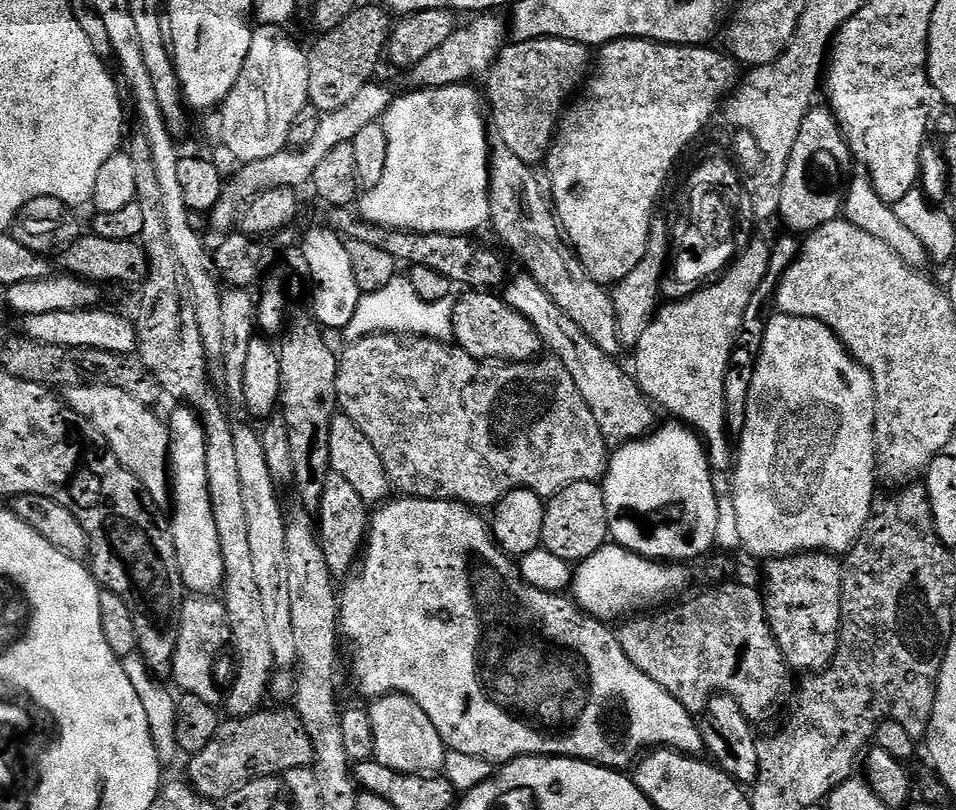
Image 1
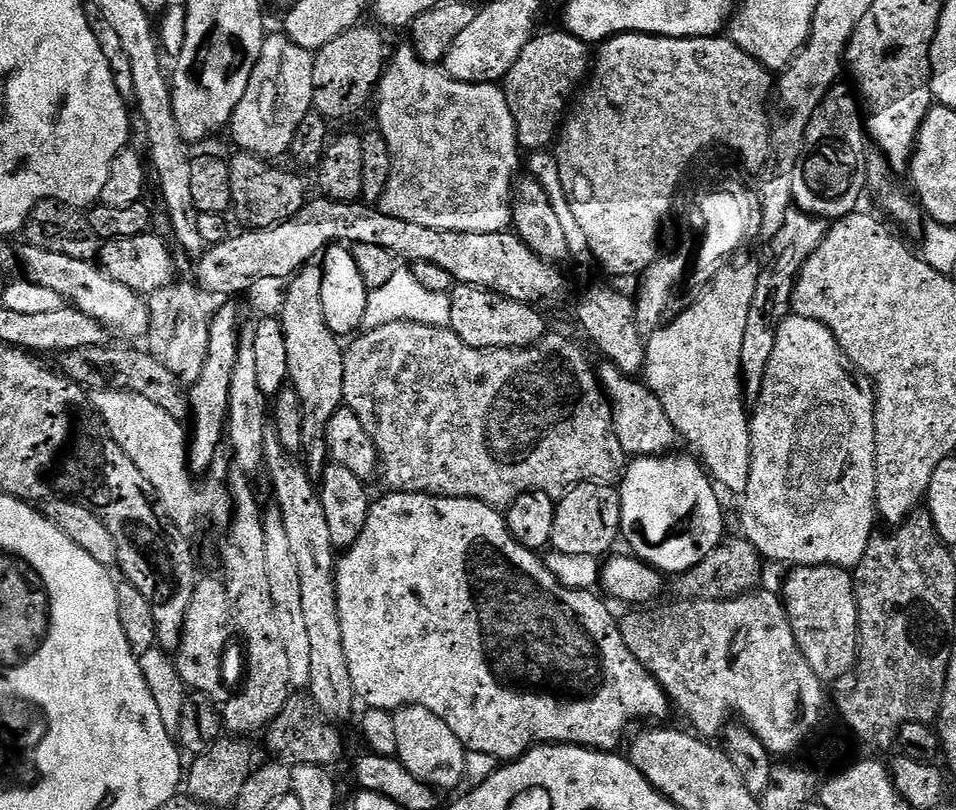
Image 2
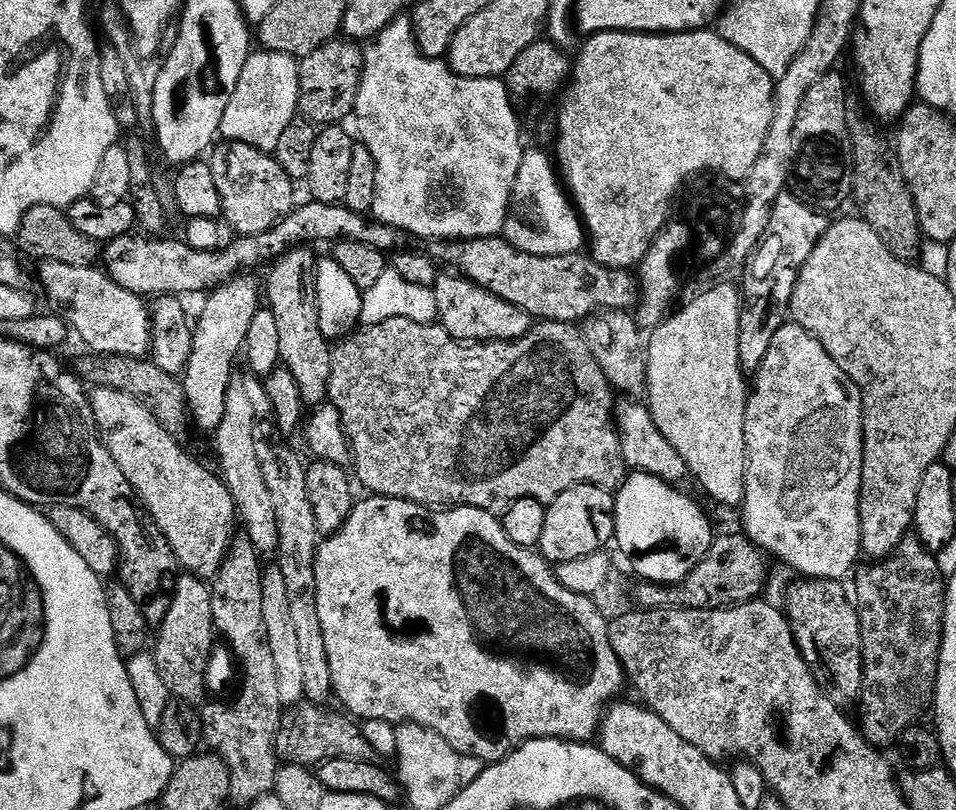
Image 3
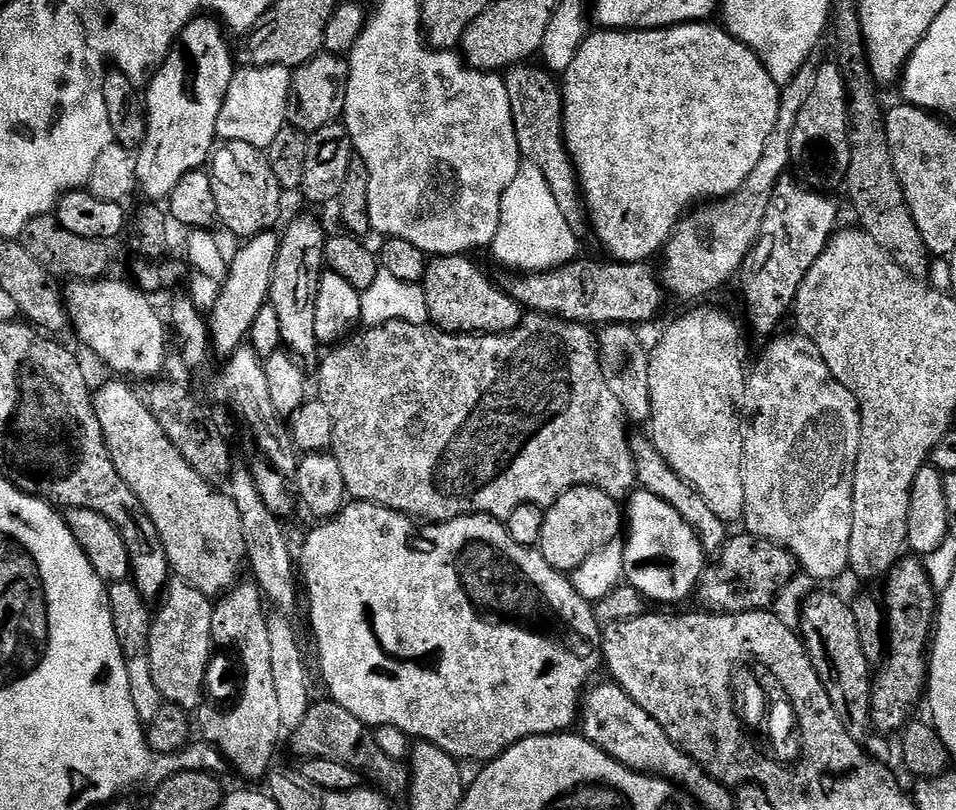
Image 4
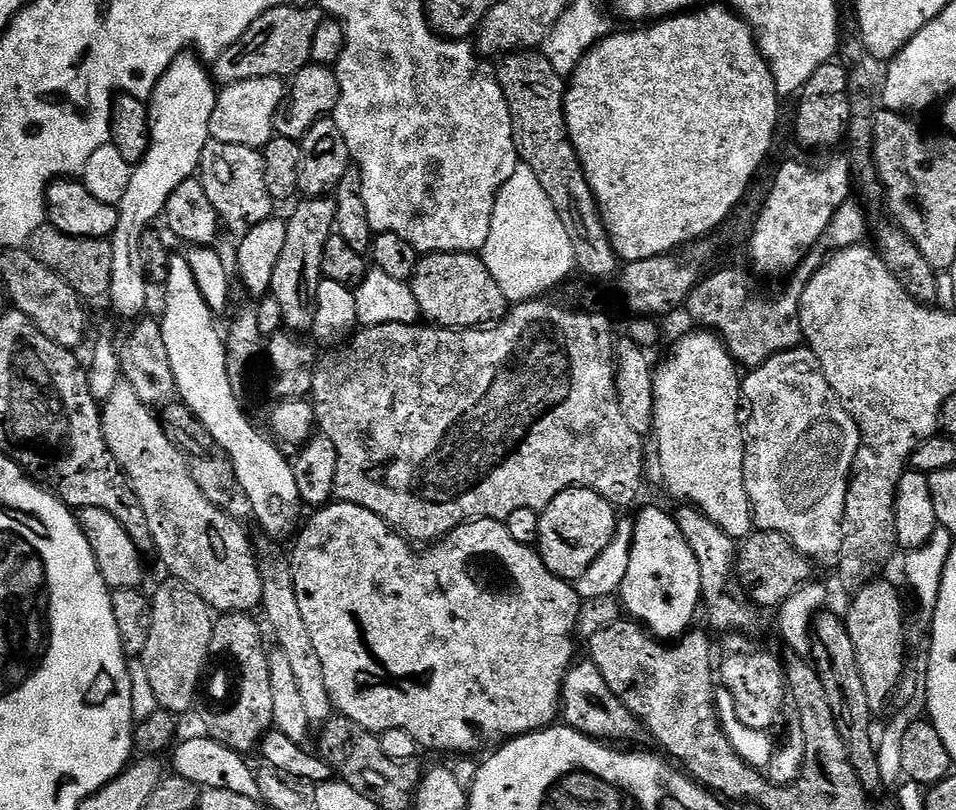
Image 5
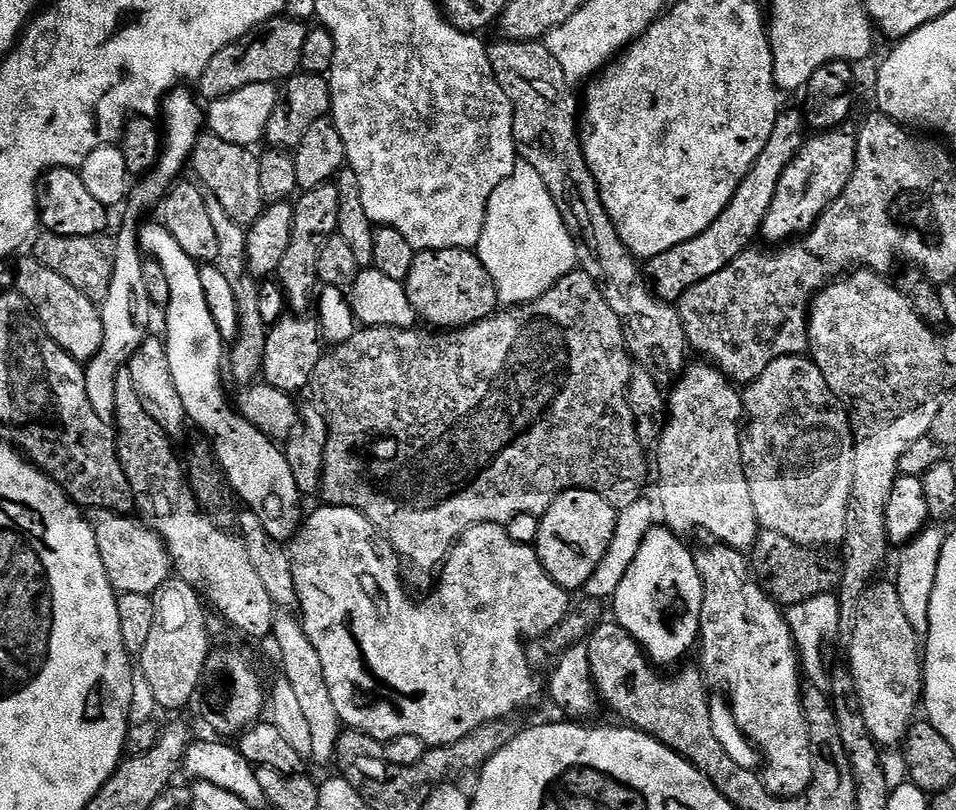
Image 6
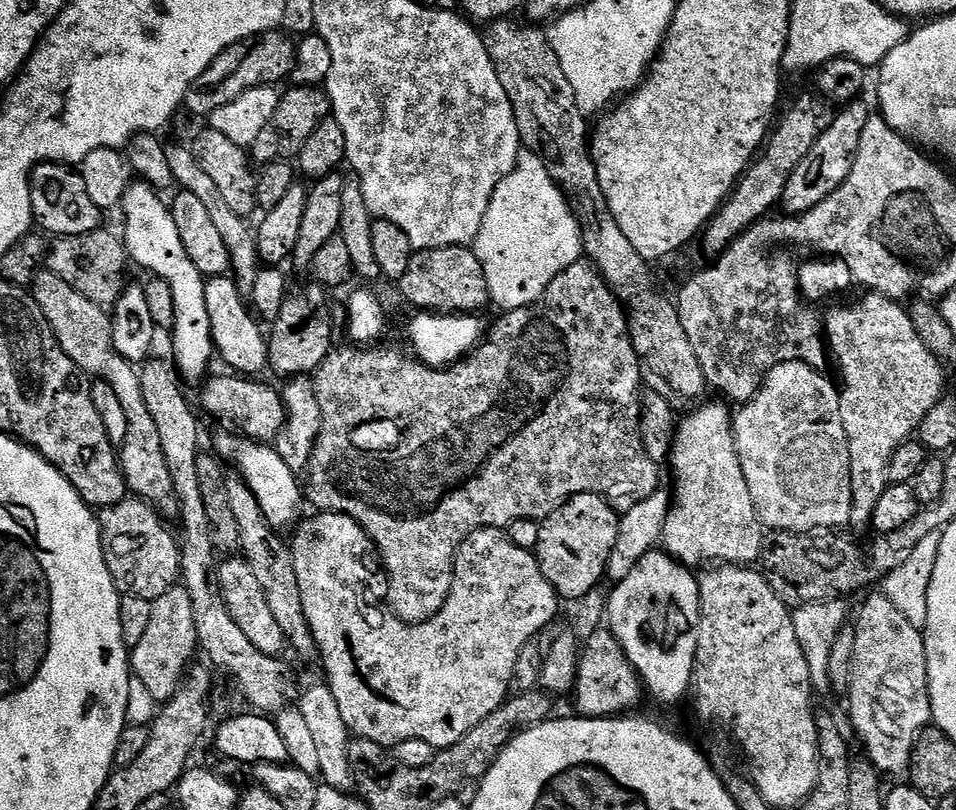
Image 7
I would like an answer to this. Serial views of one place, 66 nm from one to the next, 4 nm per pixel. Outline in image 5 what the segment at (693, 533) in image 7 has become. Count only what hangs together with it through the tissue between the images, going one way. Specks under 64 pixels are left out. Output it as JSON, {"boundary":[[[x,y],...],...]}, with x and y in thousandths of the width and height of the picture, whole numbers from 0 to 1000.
{"boundary":[[[724,407],[721,415],[715,415],[703,430],[703,436],[696,442],[685,456],[682,470],[684,472],[684,544],[686,543],[686,568],[690,572],[690,588],[699,601],[699,607],[705,616],[711,617],[717,623],[728,627],[743,644],[755,649],[755,654],[765,667],[775,668],[781,664],[789,654],[787,640],[787,626],[780,610],[780,595],[778,594],[778,549],[780,547],[780,528],[776,522],[776,509],[774,514],[774,499],[776,504],[776,459],[766,438],[762,435],[757,421],[748,410],[740,407]]]}

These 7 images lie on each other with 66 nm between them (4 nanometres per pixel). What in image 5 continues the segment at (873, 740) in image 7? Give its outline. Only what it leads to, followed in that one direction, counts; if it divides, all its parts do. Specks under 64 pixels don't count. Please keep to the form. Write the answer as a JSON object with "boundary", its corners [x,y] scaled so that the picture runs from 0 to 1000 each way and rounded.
{"boundary":[[[917,714],[895,731],[890,741],[883,767],[886,781],[893,794],[895,821],[902,833],[902,844],[913,878],[928,867],[938,853],[945,836],[947,819],[948,764],[944,753],[940,728],[926,714]]]}

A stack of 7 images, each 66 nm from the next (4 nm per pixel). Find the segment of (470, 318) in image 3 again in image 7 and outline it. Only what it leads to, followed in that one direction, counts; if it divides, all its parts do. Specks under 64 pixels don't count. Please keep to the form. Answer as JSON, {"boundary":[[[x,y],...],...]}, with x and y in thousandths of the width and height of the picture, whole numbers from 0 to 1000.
{"boundary":[[[467,304],[436,307],[427,326],[427,333],[416,348],[422,365],[438,384],[453,384],[457,388],[494,388],[498,380],[512,379],[508,338],[504,333],[504,323],[500,323],[497,310],[493,305]]]}

